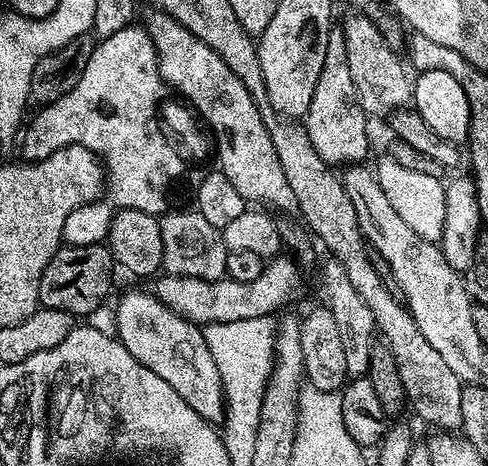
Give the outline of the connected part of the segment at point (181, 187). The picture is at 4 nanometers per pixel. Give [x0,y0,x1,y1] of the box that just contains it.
[152,81,216,211]

